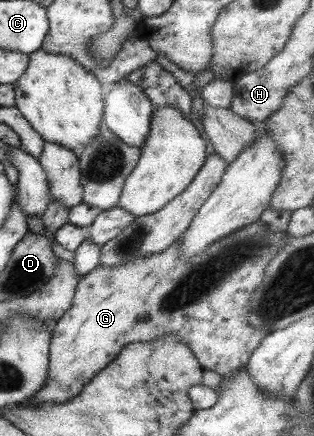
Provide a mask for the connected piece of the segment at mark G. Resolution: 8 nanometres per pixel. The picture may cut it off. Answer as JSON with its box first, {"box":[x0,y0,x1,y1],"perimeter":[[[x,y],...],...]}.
{"box":[24,219,286,406],"perimeter":[[[260,219],[252,222],[252,224],[239,228],[237,231],[232,231],[228,236],[224,236],[220,240],[216,240],[214,244],[208,244],[204,250],[196,252],[189,257],[185,257],[178,248],[178,241],[170,244],[168,248],[156,254],[144,255],[143,257],[136,257],[135,259],[124,261],[116,266],[102,266],[96,265],[91,272],[79,278],[76,285],[75,295],[72,299],[70,308],[58,319],[53,325],[51,332],[51,339],[49,340],[49,363],[48,372],[46,374],[46,381],[44,386],[24,405],[40,406],[42,403],[63,403],[73,396],[78,396],[78,393],[84,388],[84,385],[89,384],[89,381],[100,372],[111,360],[116,358],[116,355],[121,351],[121,348],[130,343],[149,342],[161,338],[165,334],[173,334],[179,342],[181,342],[198,361],[200,368],[203,370],[212,370],[216,374],[227,375],[231,372],[236,372],[238,368],[244,367],[252,351],[260,344],[260,341],[267,335],[264,331],[257,331],[252,328],[247,321],[247,308],[249,300],[252,298],[252,293],[260,286],[264,278],[265,268],[271,262],[272,257],[276,253],[280,253],[280,249],[286,245],[286,232],[276,232],[270,230]]]}

